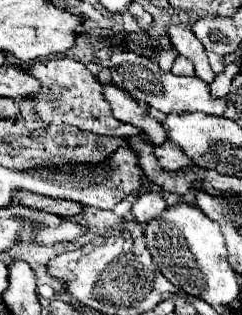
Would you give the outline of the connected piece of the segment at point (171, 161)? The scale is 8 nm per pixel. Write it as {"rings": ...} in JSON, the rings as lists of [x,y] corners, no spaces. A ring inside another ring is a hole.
{"rings":[[[165,141],[163,145],[155,147],[155,157],[159,161],[159,165],[165,169],[165,171],[179,171],[183,167],[189,165],[189,159],[183,155],[181,149],[177,149],[177,145],[173,145],[171,141]]]}

